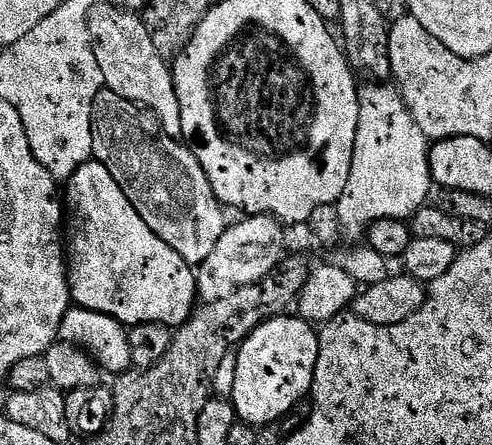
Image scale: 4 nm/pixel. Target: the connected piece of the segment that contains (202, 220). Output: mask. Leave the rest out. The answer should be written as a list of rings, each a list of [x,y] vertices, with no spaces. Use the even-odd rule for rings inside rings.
[[[102,91],[97,94],[95,101],[91,103],[91,129],[93,130],[92,157],[99,160],[109,174],[121,186],[125,198],[141,214],[141,218],[157,234],[157,238],[164,240],[169,247],[177,250],[181,258],[192,266],[198,266],[213,254],[221,234],[229,227],[228,213],[224,205],[213,194],[213,186],[209,186],[209,178],[205,170],[197,162],[197,158],[186,143],[180,142],[176,137],[165,134],[163,123],[158,120],[155,113],[143,107],[142,104],[134,104],[121,94],[113,94],[109,91]],[[106,140],[120,140],[120,144],[103,144]]]

